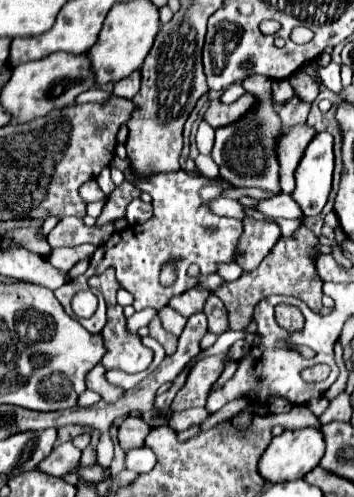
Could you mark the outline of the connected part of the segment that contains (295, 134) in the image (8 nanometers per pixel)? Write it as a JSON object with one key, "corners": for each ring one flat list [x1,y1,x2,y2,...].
{"corners":[[297,124,295,128,289,128,287,132,283,132,283,136,279,136,279,148,277,148,277,156,279,156,279,186,281,192,291,194,295,188,295,178,293,172,303,156,303,148,307,148,307,144,315,138,317,130,307,126,307,124]]}

